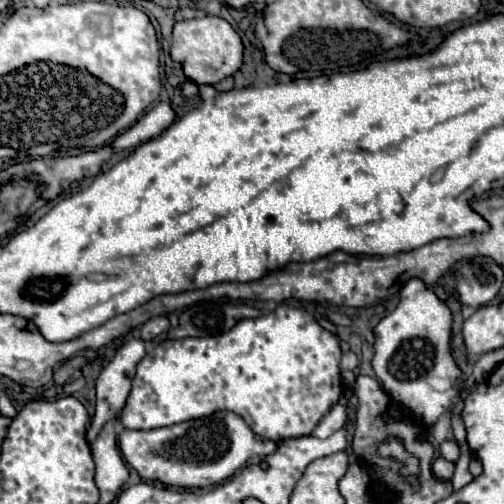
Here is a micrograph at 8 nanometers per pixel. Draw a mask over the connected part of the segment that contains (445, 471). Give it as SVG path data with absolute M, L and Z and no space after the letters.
M437 458L433 462L433 474L441 480L451 480L453 476L453 470L455 470L455 464L453 462L447 462L445 458Z

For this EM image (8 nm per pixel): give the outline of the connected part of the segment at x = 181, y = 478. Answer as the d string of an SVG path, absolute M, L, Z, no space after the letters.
M219 410L207 418L189 420L155 430L121 430L119 448L143 480L155 480L165 486L205 488L231 478L255 454L267 454L267 444L233 412Z

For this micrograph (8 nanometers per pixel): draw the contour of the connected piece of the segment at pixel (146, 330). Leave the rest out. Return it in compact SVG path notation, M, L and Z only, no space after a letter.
M155 316L141 326L141 340L151 342L153 338L165 334L169 330L169 320L165 316Z

